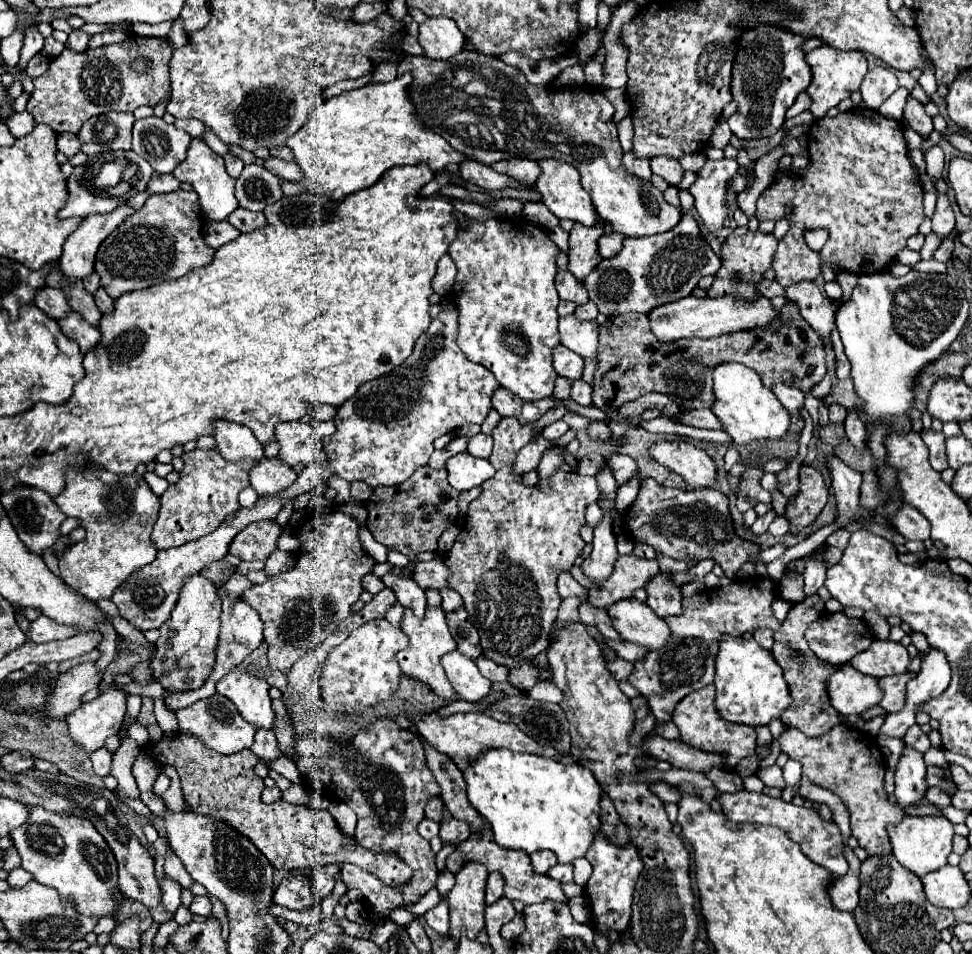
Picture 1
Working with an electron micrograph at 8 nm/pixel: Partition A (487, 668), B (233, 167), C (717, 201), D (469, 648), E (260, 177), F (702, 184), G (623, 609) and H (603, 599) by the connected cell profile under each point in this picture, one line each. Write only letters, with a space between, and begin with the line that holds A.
A
B
C F
D
E
G
H

